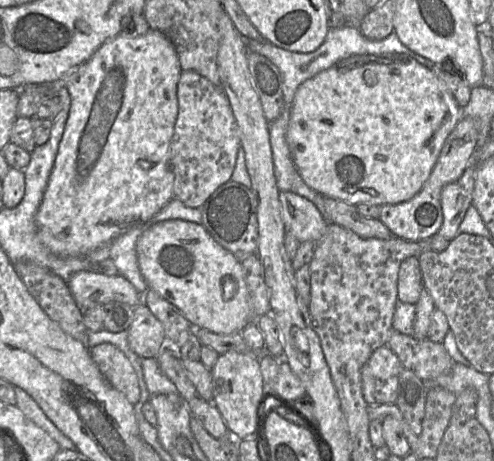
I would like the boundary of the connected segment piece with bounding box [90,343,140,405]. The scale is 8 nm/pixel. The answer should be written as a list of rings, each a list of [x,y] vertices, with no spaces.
[[[101,343],[90,349],[90,355],[107,381],[123,393],[131,404],[140,399],[138,378],[126,355],[111,343]]]

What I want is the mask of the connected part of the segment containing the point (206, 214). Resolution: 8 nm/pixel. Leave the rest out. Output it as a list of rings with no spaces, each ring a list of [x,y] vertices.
[[[229,180],[218,187],[200,207],[202,222],[206,231],[223,248],[237,259],[257,253],[258,220],[257,198],[251,188]]]

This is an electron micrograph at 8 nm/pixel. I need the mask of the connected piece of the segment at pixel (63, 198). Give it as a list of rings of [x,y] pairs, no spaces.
[[[150,28],[150,30],[145,35],[138,36],[138,37],[128,37],[120,33],[114,38],[107,40],[103,45],[99,47],[99,49],[94,53],[94,55],[87,62],[85,62],[84,64],[79,66],[77,69],[72,71],[64,79],[52,84],[38,84],[38,85],[54,85],[55,90],[58,90],[59,87],[64,86],[67,88],[71,97],[70,112],[69,112],[69,116],[65,125],[65,130],[61,138],[61,141],[59,143],[58,152],[55,158],[54,166],[50,174],[47,187],[44,192],[42,202],[36,214],[36,225],[37,225],[37,230],[38,230],[38,235],[40,237],[40,240],[53,254],[57,256],[85,257],[91,251],[101,246],[109,245],[110,242],[113,241],[116,237],[127,232],[135,225],[143,225],[145,222],[149,221],[156,213],[158,213],[171,199],[174,198],[174,192],[173,192],[174,174],[170,166],[170,142],[171,142],[171,138],[174,132],[174,125],[175,125],[175,122],[177,119],[177,113],[178,113],[177,84],[179,81],[181,71],[182,70],[179,64],[179,59],[177,56],[176,50],[174,46],[172,45],[172,43],[170,42],[170,40],[163,33],[158,32],[156,30],[152,30]]]

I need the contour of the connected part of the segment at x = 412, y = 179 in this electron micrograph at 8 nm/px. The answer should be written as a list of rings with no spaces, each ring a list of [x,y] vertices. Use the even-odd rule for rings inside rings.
[[[406,54],[355,55],[319,72],[297,88],[286,131],[286,141],[302,180],[312,190],[326,197],[342,200],[355,206],[360,203],[367,203],[381,207],[408,201],[421,190],[430,176],[446,138],[461,118],[462,108],[457,104],[445,83],[432,71],[432,67],[426,67]]]

